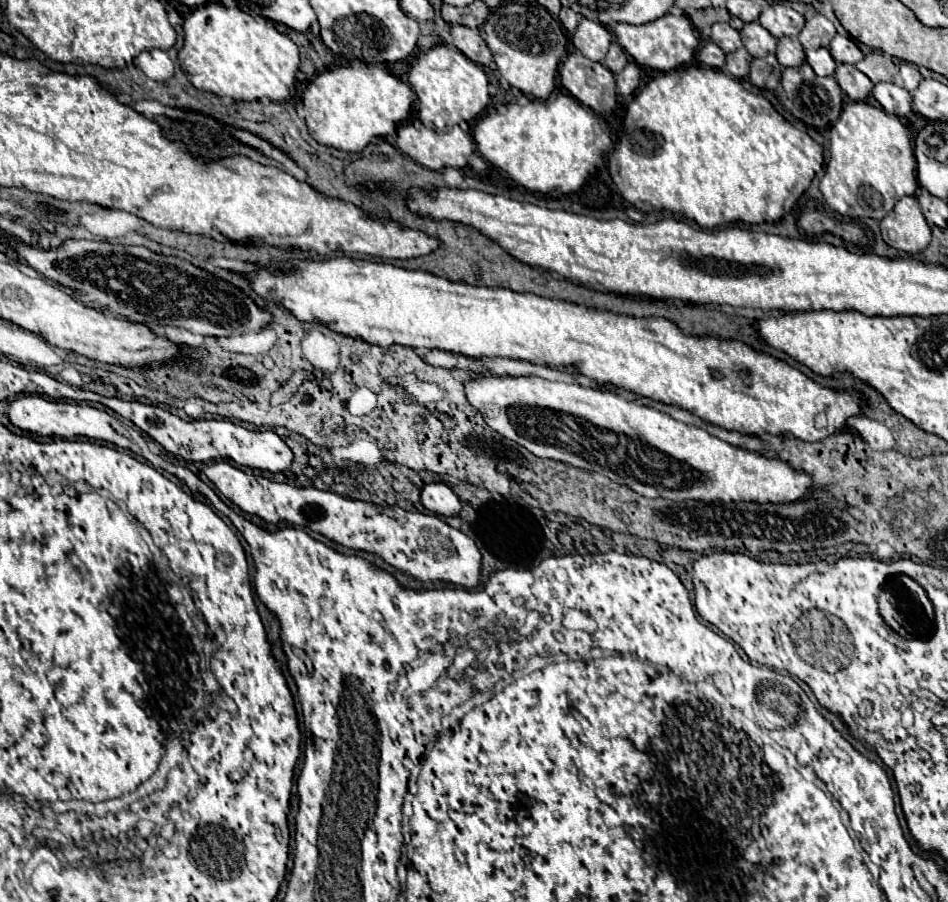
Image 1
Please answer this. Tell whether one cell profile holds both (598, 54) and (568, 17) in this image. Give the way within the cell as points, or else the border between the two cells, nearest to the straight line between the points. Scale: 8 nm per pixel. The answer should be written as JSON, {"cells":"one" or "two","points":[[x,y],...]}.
{"cells":"two","points":[[570,34],[577,30],[581,17]]}

